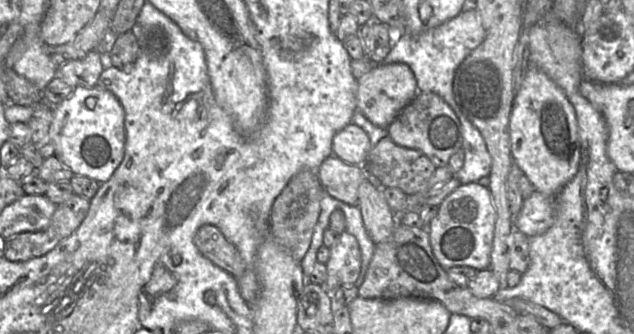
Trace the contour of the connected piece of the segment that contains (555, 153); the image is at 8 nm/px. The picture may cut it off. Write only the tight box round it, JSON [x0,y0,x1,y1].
[509,65,579,196]

